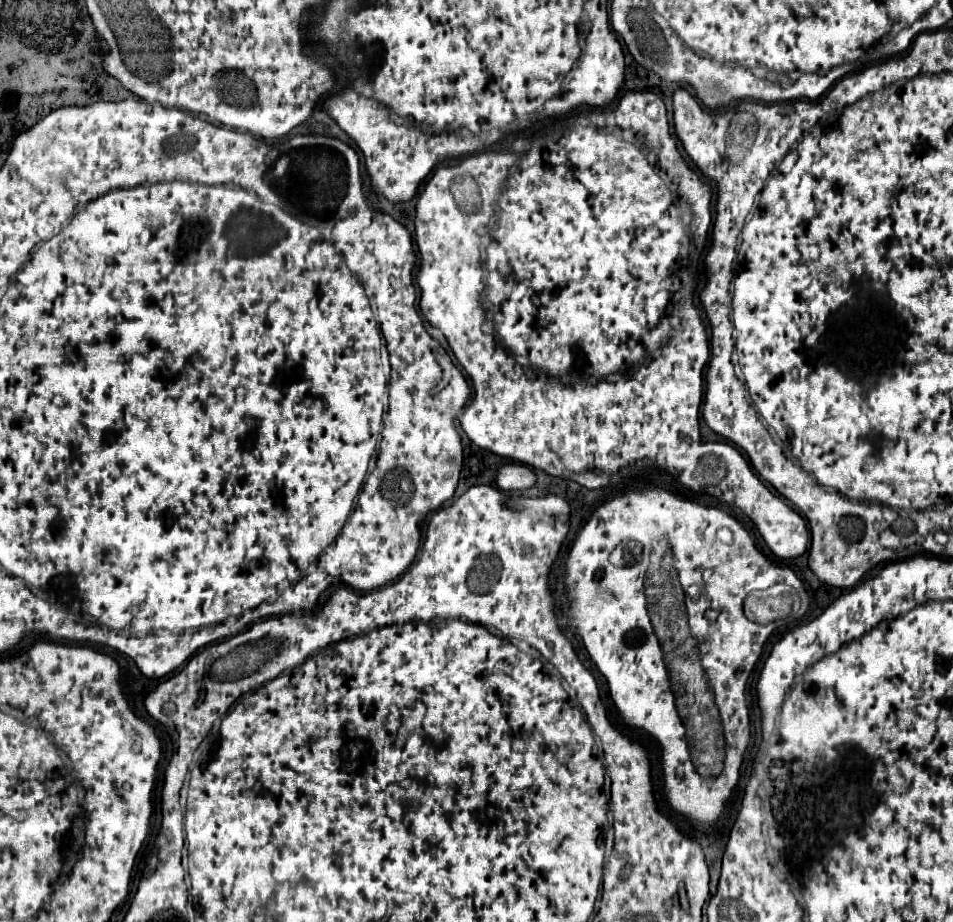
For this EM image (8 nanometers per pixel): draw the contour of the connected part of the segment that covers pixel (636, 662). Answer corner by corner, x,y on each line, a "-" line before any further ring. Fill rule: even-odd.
642,485
628,487
604,501
586,521
582,531
576,535
566,557
564,595
570,601
570,617
574,621
576,631
582,635
588,655
608,681
610,697
616,709
630,727
648,733
660,743
664,793
670,807
676,813
700,825
714,825
724,813
726,803
730,801
732,791
740,779
740,767
751,740
750,704
747,699
746,681
760,659
770,633
780,623
787,623
787,618
792,619
792,615
795,614
796,619
800,619
810,609
810,595
806,593
804,583
796,577
796,573
790,567
774,565
758,549
753,535
732,514
716,507
702,507
700,503
684,499
682,495
666,487
-
720,529
728,529
730,537
722,539
718,535
-
652,609
684,609
684,613
688,613
688,625
698,641
702,669
708,677
710,689
714,691
714,703
720,711
722,729
726,737
724,771
714,781
702,779
696,773
694,761
690,759
686,727
682,725
680,711
676,709
676,697
670,687
670,675
664,671
664,655
660,641
650,623

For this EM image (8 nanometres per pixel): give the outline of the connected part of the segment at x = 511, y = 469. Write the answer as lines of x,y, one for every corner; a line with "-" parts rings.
506,463
496,471
496,485
502,491
520,491
536,483
534,471
520,463

